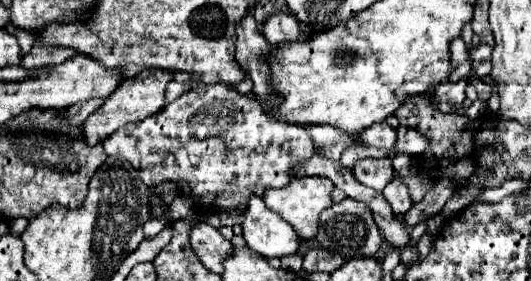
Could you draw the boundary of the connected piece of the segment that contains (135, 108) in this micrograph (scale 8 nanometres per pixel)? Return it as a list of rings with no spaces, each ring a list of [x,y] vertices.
[[[148,68],[148,70],[142,70],[140,74],[136,74],[134,78],[124,80],[122,86],[116,88],[114,96],[108,96],[106,102],[102,104],[102,108],[92,112],[84,120],[82,134],[84,134],[86,144],[96,146],[104,138],[114,134],[118,128],[122,128],[126,124],[136,124],[136,122],[144,120],[146,116],[152,116],[154,112],[162,110],[164,108],[164,90],[166,90],[166,84],[170,80],[172,80],[172,74],[168,70],[162,70],[162,68]]]

